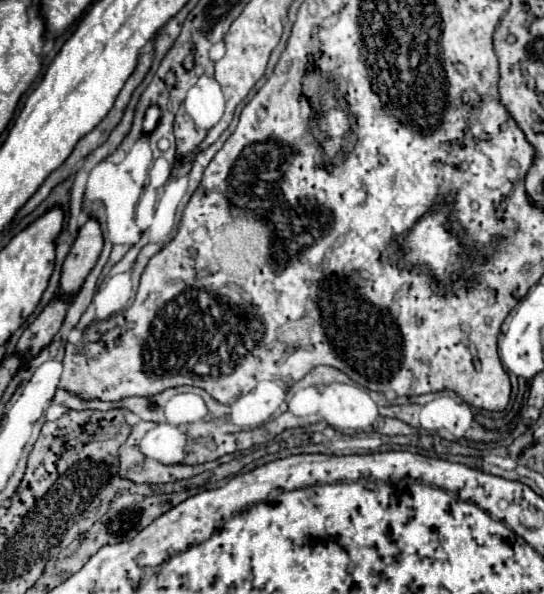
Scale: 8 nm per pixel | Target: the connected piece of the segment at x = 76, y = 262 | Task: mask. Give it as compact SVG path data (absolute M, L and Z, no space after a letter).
M89 217L83 227L79 229L75 243L63 263L63 273L61 273L61 281L59 281L59 295L61 297L73 297L85 277L89 275L89 271L93 269L99 253L103 249L103 233L101 233L101 225L97 219Z

